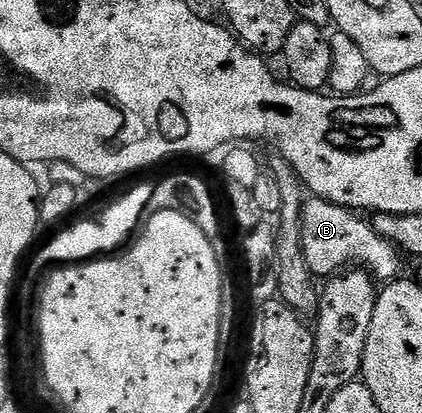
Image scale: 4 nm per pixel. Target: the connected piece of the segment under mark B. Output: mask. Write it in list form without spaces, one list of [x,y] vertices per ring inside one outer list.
[[[315,196],[305,201],[300,213],[302,248],[306,264],[317,279],[331,279],[345,268],[352,267],[363,268],[380,284],[387,284],[399,275],[396,273],[400,270],[401,255],[396,247],[374,232],[371,221],[364,219],[363,222],[360,218],[363,217],[347,206],[339,206]]]

